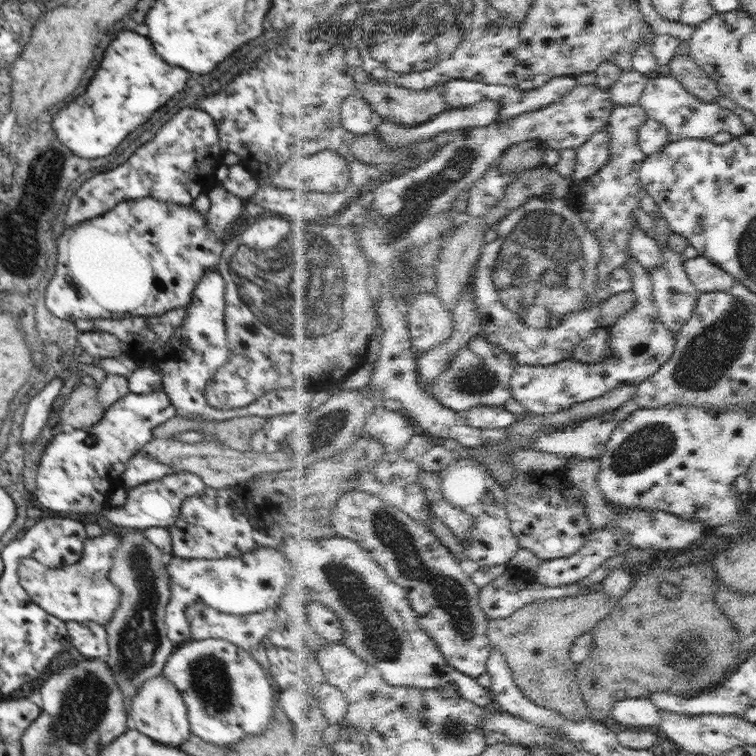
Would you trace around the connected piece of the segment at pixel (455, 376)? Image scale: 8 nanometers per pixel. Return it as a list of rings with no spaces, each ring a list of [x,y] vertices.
[[[482,334],[472,339],[470,344],[449,364],[448,372],[444,372],[434,386],[436,397],[448,408],[460,413],[472,411],[480,406],[504,407],[508,399],[513,397],[511,380],[517,365],[520,364],[515,354],[504,347],[495,346]]]

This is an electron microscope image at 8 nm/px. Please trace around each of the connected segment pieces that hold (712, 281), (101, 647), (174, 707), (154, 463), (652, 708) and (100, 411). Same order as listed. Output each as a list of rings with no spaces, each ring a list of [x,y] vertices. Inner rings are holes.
[[[701,254],[693,259],[686,259],[685,265],[691,279],[702,293],[731,291],[738,282],[731,272]]]
[[[75,620],[65,622],[71,646],[87,658],[105,659],[109,656],[109,644],[105,626],[87,620],[79,623]]]
[[[163,674],[147,680],[132,699],[131,727],[166,746],[178,747],[191,735],[187,710],[179,690]]]
[[[136,455],[128,461],[126,470],[121,474],[121,484],[129,488],[144,482],[153,481],[170,473],[178,472],[149,456]]]
[[[627,698],[617,702],[613,718],[628,728],[661,726],[661,708],[650,698]]]
[[[78,386],[60,408],[60,432],[68,434],[96,424],[105,414],[104,407],[98,403],[98,394],[98,387]]]

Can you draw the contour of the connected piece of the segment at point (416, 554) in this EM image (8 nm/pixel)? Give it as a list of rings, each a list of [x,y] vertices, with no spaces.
[[[351,490],[334,506],[333,532],[371,550],[388,574],[409,589],[421,623],[438,641],[446,659],[456,669],[479,678],[489,672],[493,655],[488,635],[491,619],[481,603],[481,588],[443,540],[426,524],[390,504],[374,492]]]

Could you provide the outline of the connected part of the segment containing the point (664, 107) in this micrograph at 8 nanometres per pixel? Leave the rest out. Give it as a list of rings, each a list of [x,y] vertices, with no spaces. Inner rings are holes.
[[[668,72],[650,77],[640,103],[646,108],[650,117],[658,119],[668,127],[671,142],[689,138],[708,139],[724,131],[735,137],[749,132],[749,128],[738,120],[736,112],[724,108],[717,100],[708,102],[696,96],[685,87],[681,80]]]

